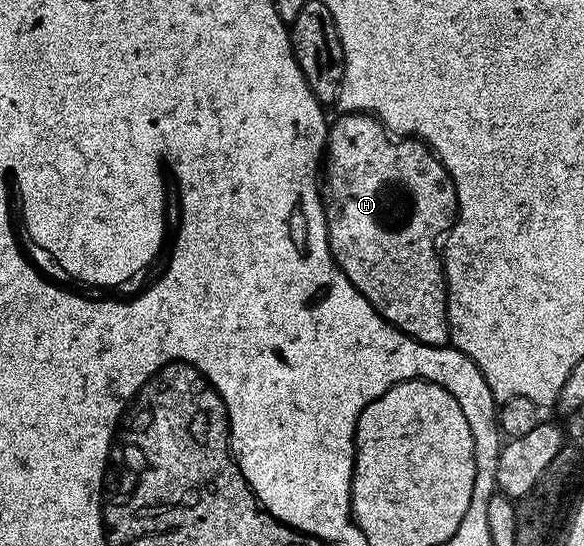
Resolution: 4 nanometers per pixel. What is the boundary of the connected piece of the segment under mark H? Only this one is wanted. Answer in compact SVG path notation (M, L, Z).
M342 113L337 117L339 119L335 123L333 120L328 127L328 138L324 152L324 178L320 183L322 208L326 210L328 241L334 263L345 273L348 281L352 281L352 285L356 285L356 289L370 302L372 309L376 309L376 313L380 313L380 317L384 317L396 329L400 329L405 335L424 345L447 346L450 343L450 322L446 312L446 276L442 273L440 240L454 226L454 221L458 217L458 194L454 188L452 177L446 172L442 162L434 156L433 151L421 139L391 137L386 128L373 115Z

